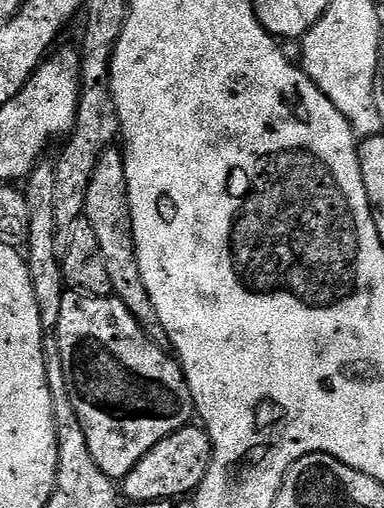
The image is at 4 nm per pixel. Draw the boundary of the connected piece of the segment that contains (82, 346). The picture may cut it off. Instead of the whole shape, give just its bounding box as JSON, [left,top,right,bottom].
[56,290,196,482]

